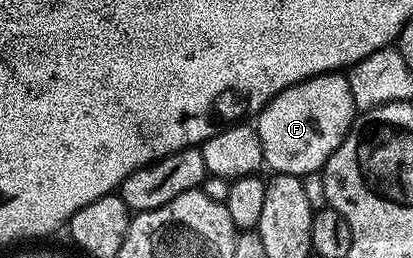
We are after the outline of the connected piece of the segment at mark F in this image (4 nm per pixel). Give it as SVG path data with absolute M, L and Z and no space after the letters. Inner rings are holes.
M343 71L323 72L321 76L312 76L309 80L303 80L297 84L291 84L286 90L282 90L267 106L255 117L254 127L258 138L262 142L262 154L264 155L264 163L273 173L282 176L299 176L303 178L311 172L320 172L324 167L324 163L334 154L334 150L338 150L338 146L346 138L346 134L352 129L352 122L358 115L358 105L354 102L354 94L350 94L350 82L347 75Z

